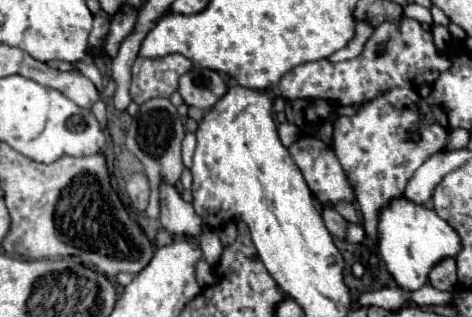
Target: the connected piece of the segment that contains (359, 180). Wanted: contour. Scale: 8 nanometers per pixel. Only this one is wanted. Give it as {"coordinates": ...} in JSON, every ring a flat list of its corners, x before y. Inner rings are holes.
{"coordinates":[[393,88,371,104,363,106,355,116,339,116,333,122,333,150,353,182,357,202,363,212,363,228,369,244,377,244,379,212,391,200,401,198,405,184,413,172,433,154,447,146,447,130,441,124,425,124,419,114,419,94,409,88],[411,132,419,138,413,140]]}

